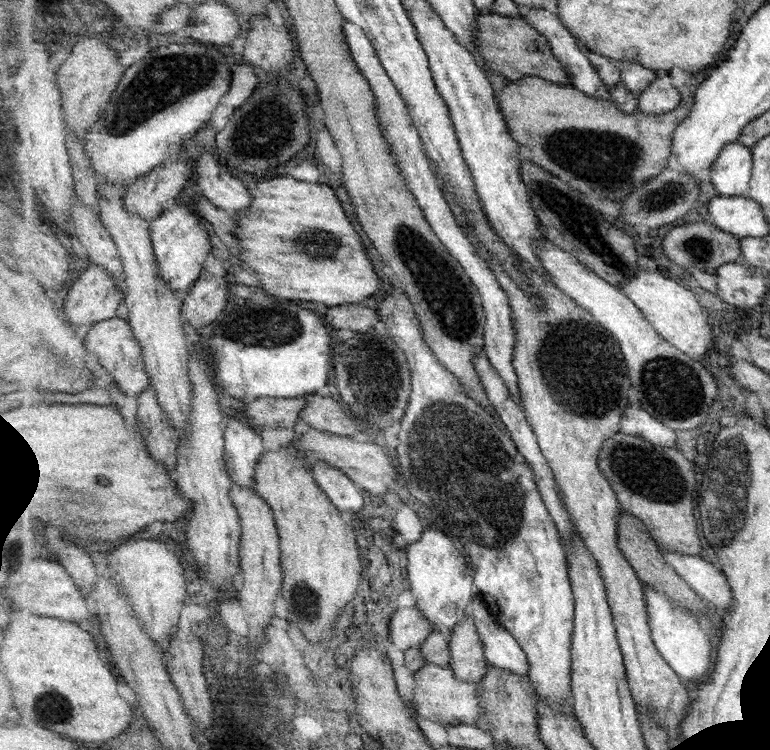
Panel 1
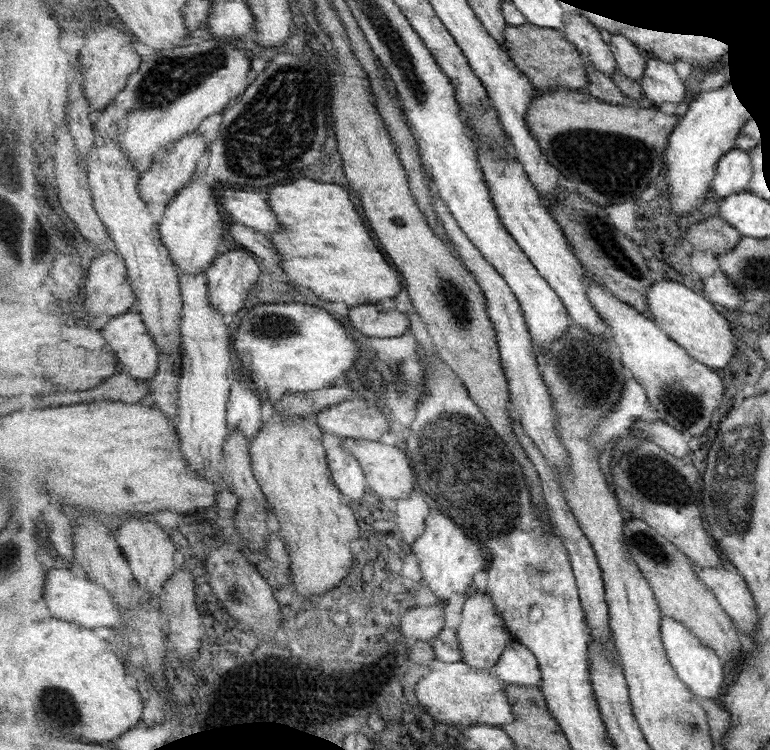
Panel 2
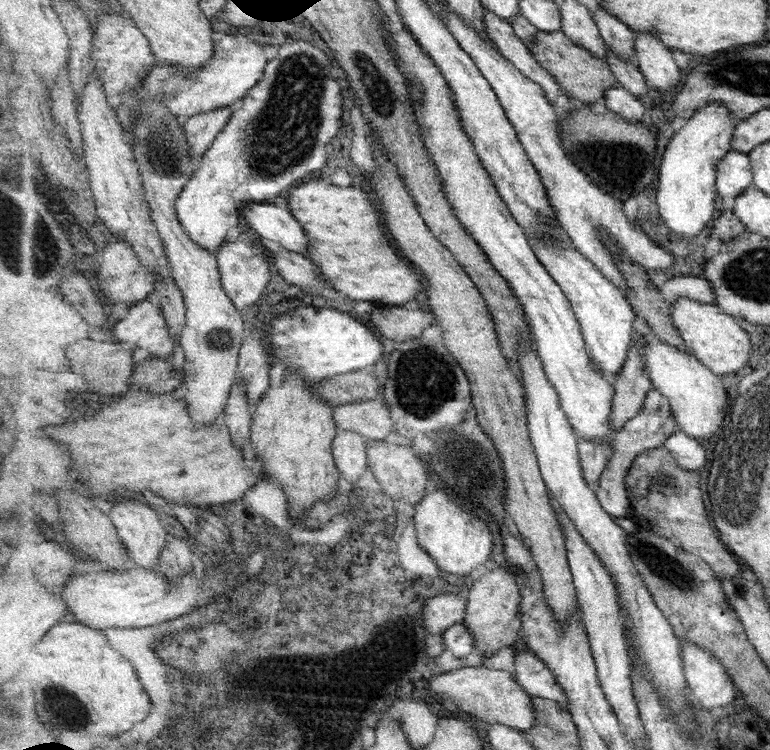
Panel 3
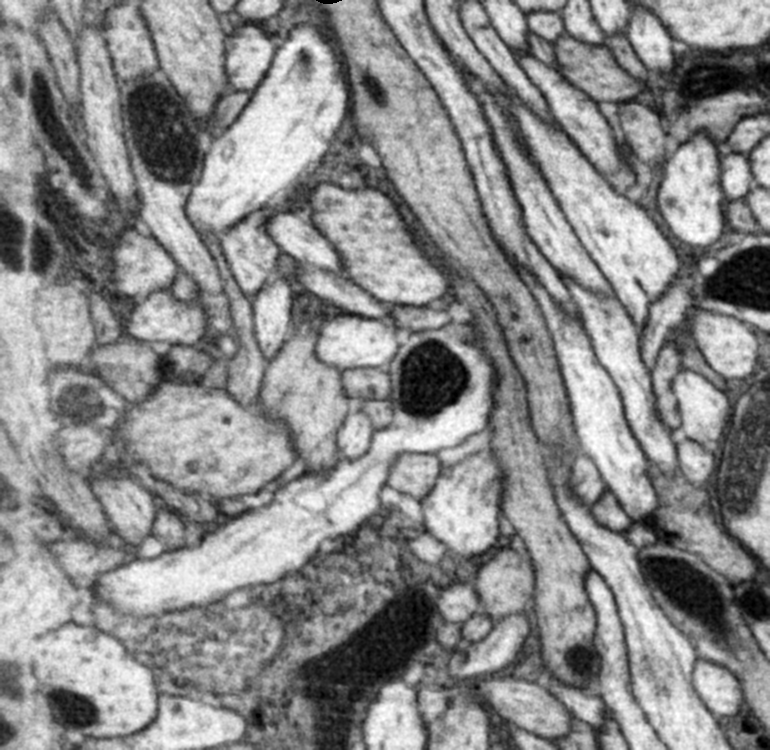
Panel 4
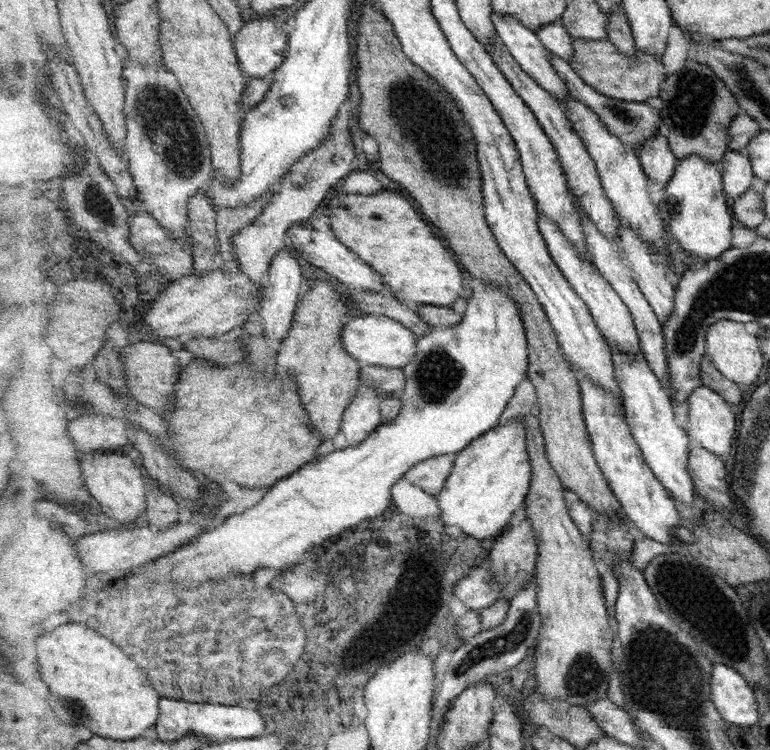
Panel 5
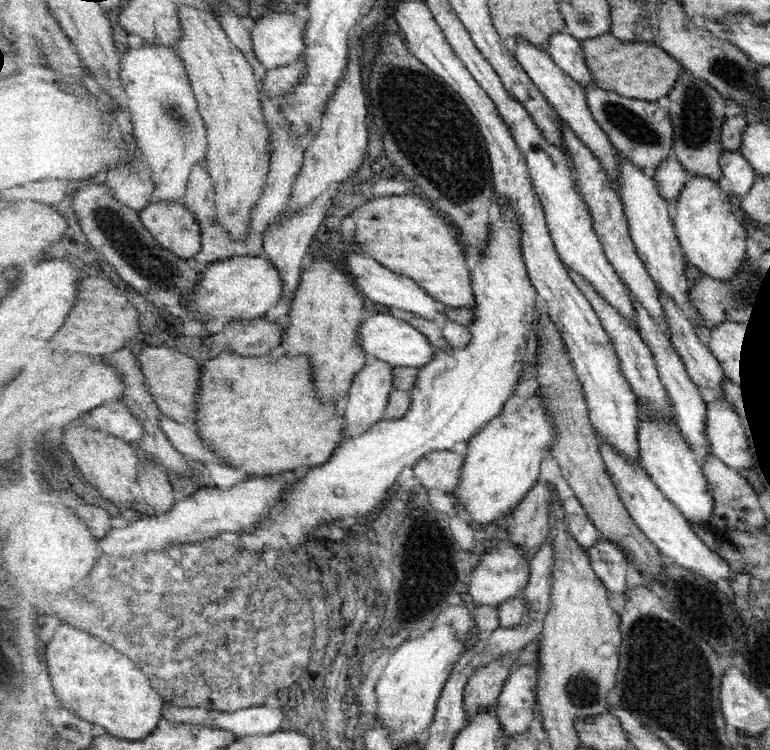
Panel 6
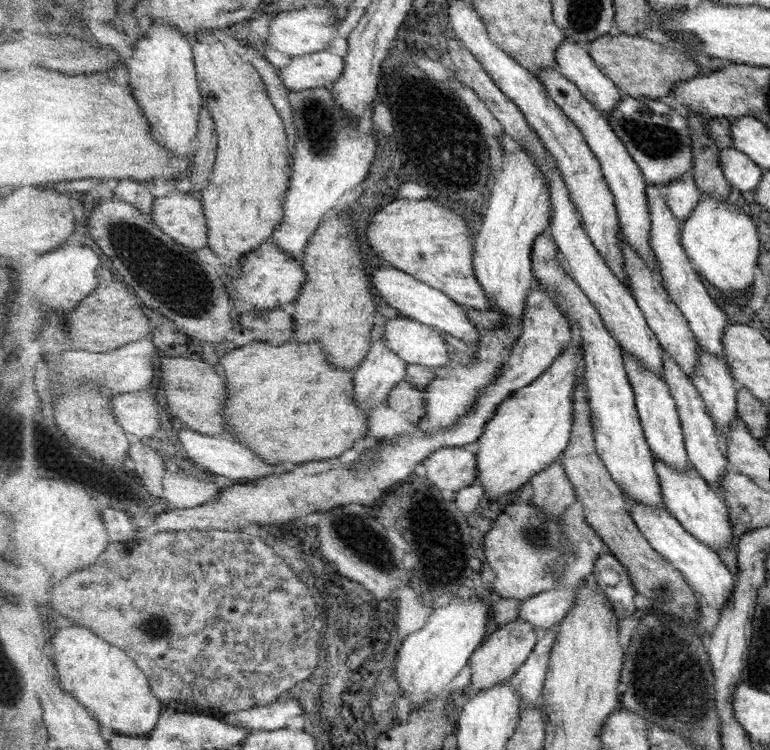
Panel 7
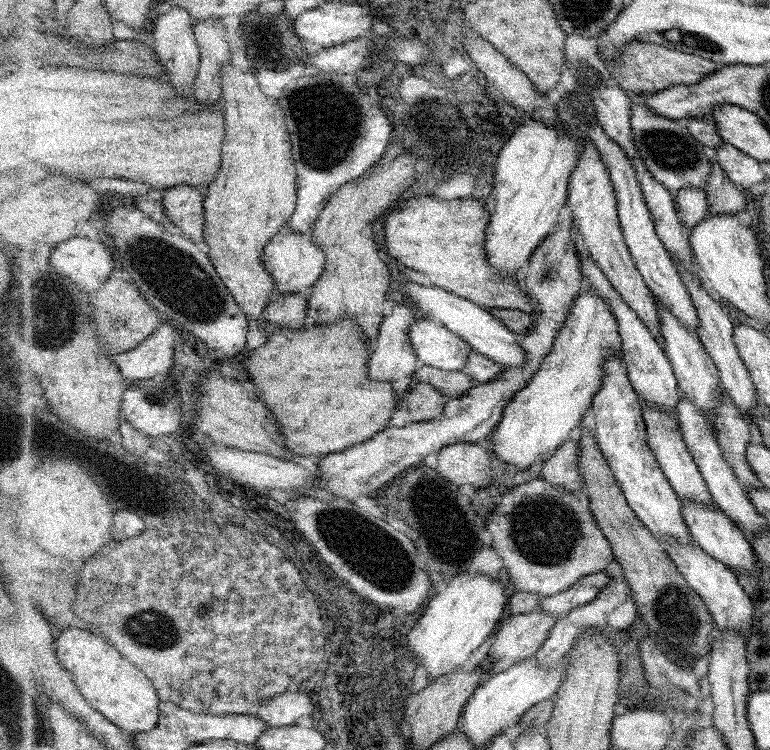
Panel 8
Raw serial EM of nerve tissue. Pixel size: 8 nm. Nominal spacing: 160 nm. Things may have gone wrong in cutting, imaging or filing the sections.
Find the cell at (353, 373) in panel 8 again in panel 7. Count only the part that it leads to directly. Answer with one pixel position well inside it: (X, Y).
(289, 403)

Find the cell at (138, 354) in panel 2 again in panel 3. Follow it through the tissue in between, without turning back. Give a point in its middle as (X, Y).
(145, 325)

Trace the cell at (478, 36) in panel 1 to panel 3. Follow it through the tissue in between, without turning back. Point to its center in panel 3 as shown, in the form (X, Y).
(587, 79)

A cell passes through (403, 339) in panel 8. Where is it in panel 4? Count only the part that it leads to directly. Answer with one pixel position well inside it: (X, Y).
(356, 435)

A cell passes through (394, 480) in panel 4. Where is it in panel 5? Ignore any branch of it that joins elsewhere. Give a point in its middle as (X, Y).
(432, 475)

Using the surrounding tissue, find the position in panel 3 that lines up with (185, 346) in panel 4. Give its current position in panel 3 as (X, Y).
(185, 346)

